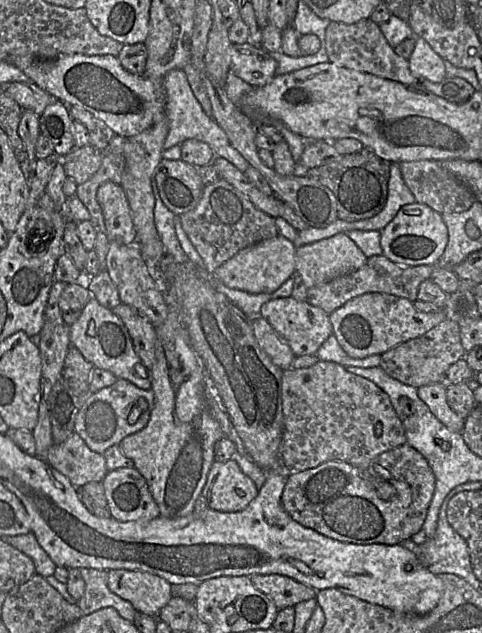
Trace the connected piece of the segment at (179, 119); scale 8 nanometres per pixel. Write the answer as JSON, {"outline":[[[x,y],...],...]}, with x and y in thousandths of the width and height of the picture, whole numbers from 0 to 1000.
{"outline":[[[376,109],[351,112],[338,125],[344,152],[342,180],[351,196],[351,207],[340,223],[340,237],[378,227],[388,220],[407,220],[429,226],[448,248],[477,254],[498,270],[508,272],[519,259],[504,245],[479,227],[467,207],[434,182],[429,182],[415,161],[405,153],[386,117]]]}

